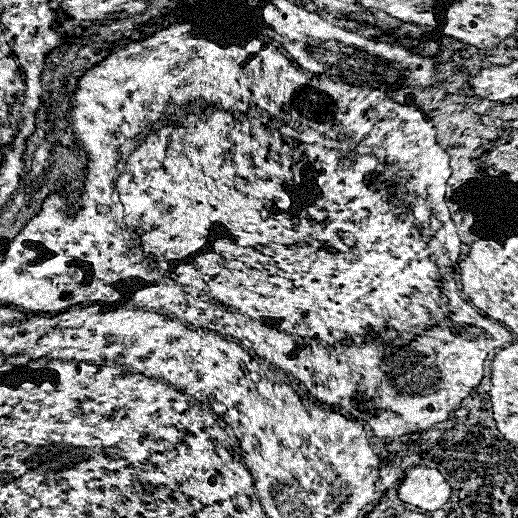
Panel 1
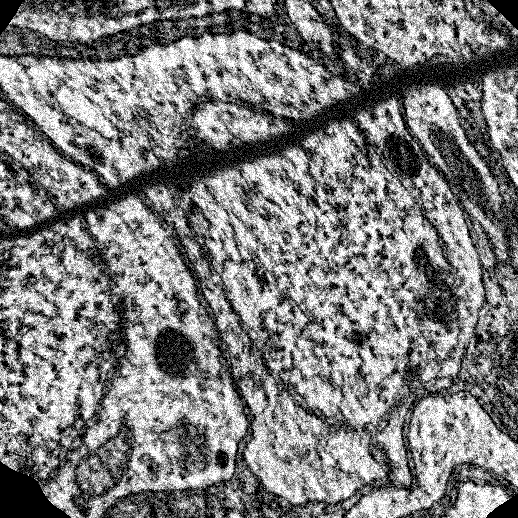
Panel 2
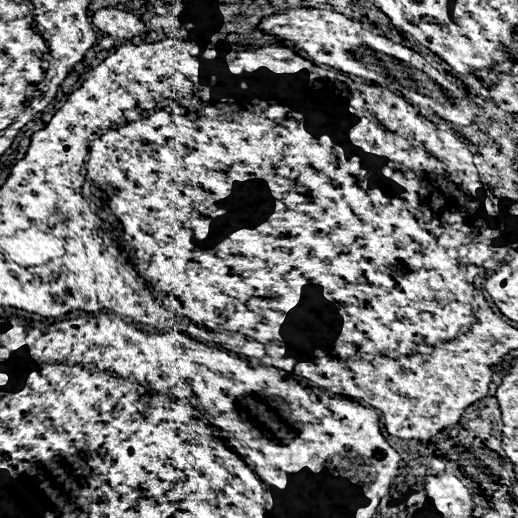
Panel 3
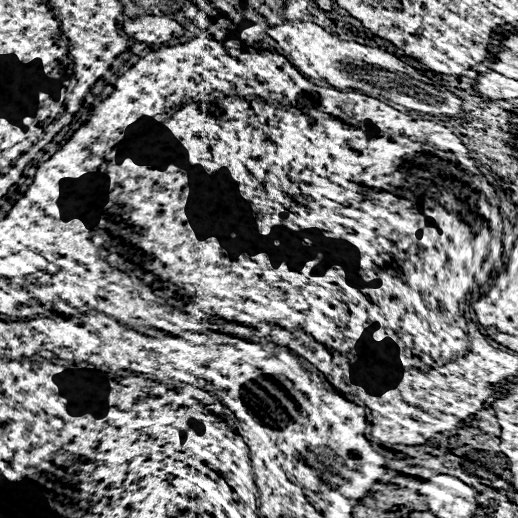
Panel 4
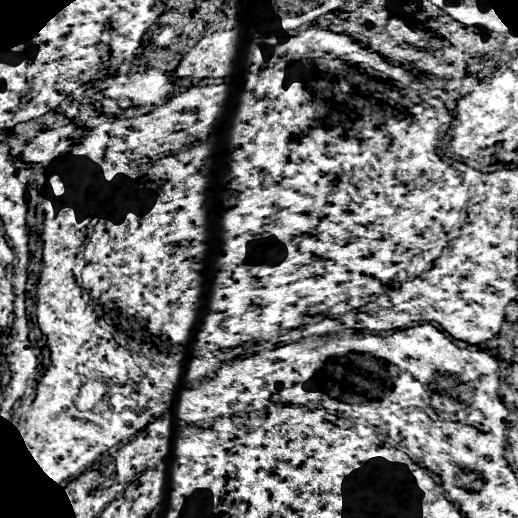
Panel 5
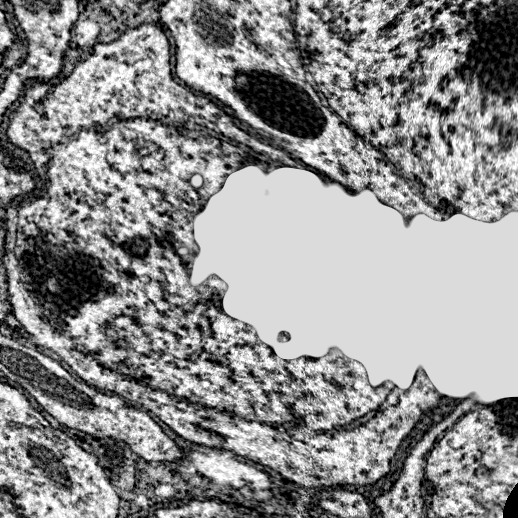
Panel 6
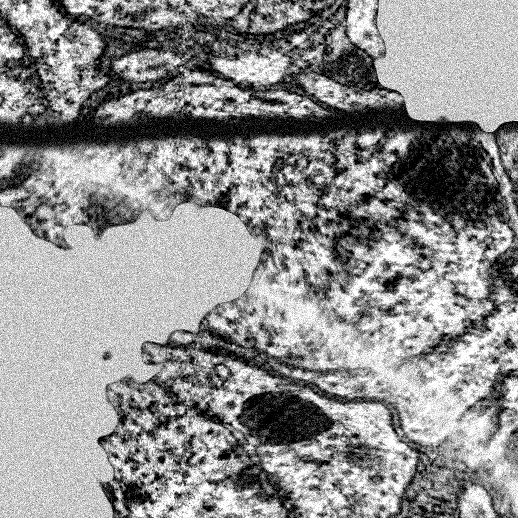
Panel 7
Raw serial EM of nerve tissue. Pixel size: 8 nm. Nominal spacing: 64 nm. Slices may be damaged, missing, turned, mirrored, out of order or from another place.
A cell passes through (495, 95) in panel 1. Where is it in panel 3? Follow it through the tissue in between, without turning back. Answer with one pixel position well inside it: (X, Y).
(513, 93)

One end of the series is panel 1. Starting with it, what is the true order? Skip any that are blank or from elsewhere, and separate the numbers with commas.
1, 2, 3, 4, 5, 6, 7

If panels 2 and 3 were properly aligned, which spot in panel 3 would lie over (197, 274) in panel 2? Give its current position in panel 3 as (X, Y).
(213, 341)

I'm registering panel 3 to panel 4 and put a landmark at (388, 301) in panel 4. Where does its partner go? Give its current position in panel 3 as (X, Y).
(389, 298)

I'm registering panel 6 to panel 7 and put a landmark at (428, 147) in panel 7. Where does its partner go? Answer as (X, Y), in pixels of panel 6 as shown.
(67, 301)

